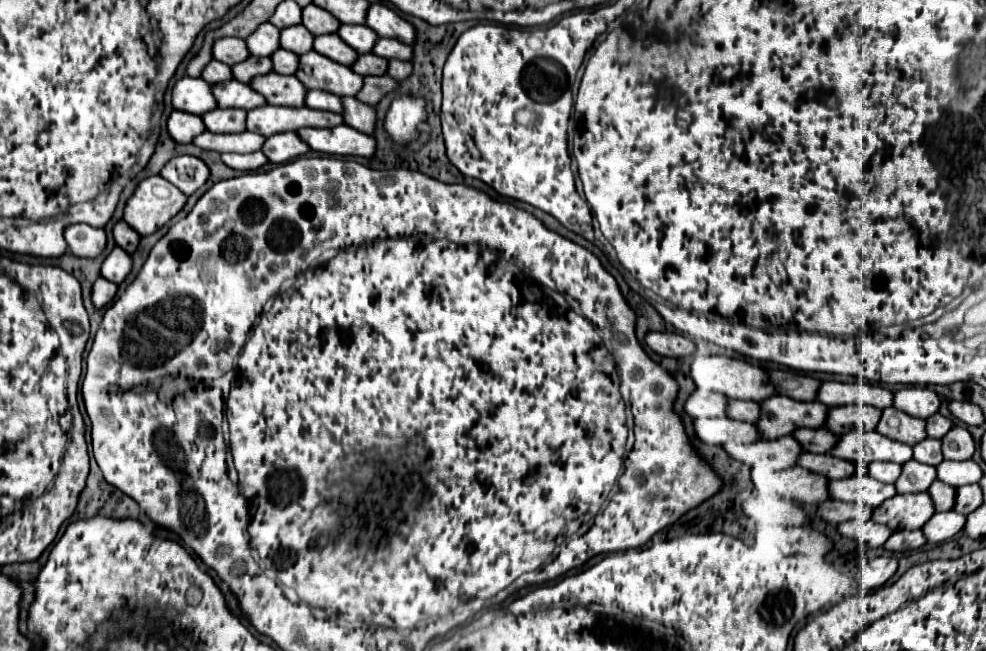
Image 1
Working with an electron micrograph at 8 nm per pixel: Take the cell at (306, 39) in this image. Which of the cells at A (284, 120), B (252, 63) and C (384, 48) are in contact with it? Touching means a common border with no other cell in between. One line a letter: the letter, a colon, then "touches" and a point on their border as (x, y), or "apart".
A: apart
B: apart
C: apart

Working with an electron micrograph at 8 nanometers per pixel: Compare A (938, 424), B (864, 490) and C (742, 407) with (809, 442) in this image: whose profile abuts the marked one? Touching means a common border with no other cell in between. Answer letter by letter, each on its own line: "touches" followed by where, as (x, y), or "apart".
A: apart
B: apart
C: apart

